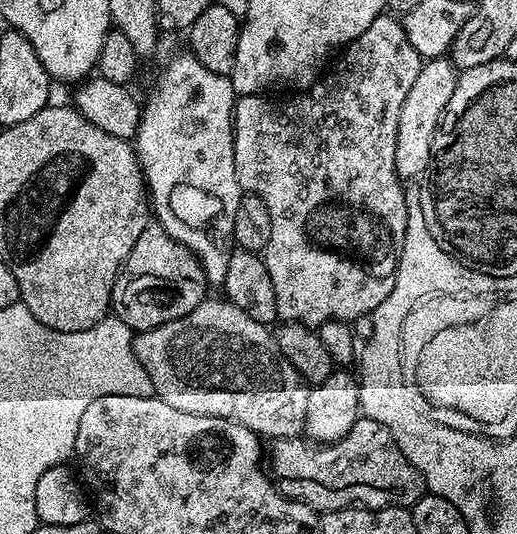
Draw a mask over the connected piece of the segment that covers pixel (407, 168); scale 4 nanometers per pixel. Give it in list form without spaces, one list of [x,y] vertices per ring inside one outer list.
[[[440,57],[428,59],[417,73],[417,81],[409,89],[405,97],[405,105],[401,105],[401,117],[397,117],[397,149],[395,150],[395,168],[400,180],[415,179],[418,175],[426,176],[431,165],[433,137],[439,128],[439,118],[449,105],[449,97],[453,97],[453,89],[457,85],[460,72],[450,58]]]

